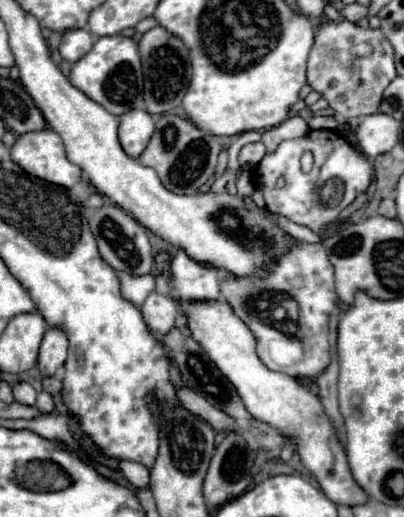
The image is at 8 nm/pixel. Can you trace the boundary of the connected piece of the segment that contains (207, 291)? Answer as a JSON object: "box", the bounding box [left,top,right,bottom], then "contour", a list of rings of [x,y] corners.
{"box":[157,250,219,300],"contour":[[[179,250],[177,256],[171,262],[171,290],[159,290],[159,278],[157,278],[157,292],[167,294],[175,300],[217,300],[219,294],[219,270],[213,266],[207,266],[203,262],[195,262],[185,254],[185,250]]]}

